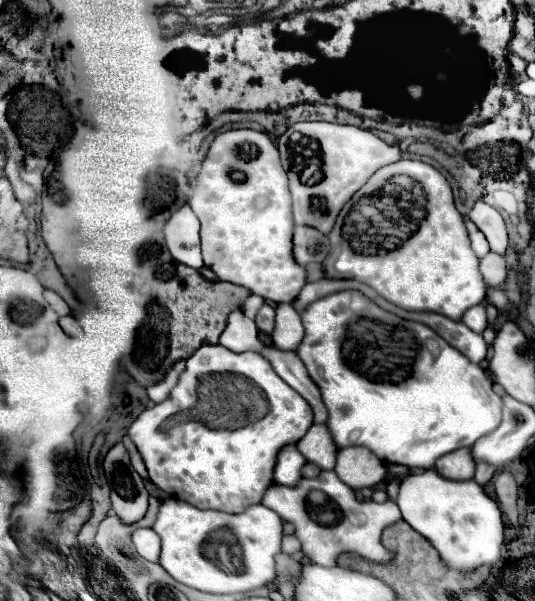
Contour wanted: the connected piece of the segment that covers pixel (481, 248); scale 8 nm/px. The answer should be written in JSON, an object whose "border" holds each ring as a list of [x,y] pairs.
{"border":[[[466,220],[466,228],[468,228],[468,234],[470,234],[470,240],[472,240],[472,248],[476,252],[478,258],[484,258],[488,252],[490,252],[490,246],[488,246],[488,240],[484,238],[484,234],[470,222]]]}

